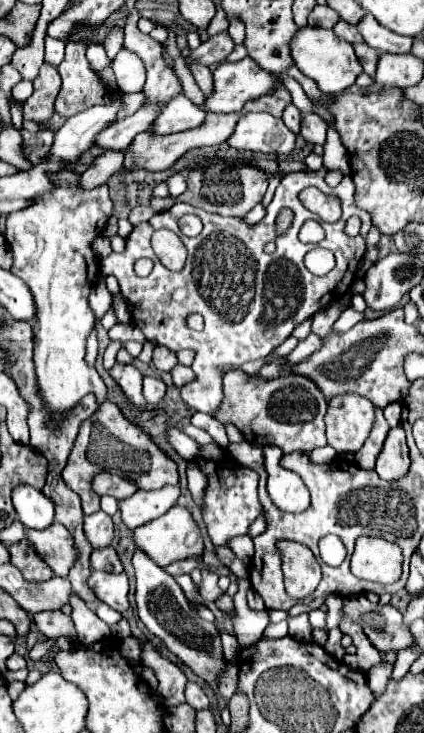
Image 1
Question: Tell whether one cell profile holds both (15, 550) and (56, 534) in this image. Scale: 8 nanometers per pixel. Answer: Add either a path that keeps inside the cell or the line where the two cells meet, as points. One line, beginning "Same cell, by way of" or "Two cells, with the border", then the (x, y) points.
Two cells, with the border (26, 536), (28, 542), (31, 542), (31, 545), (37, 550), (40, 558), (54, 571), (54, 576)

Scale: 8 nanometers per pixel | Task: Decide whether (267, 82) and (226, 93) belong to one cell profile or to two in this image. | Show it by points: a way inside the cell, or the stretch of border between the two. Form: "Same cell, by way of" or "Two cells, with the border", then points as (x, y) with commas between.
Same cell, by way of (230, 90)

